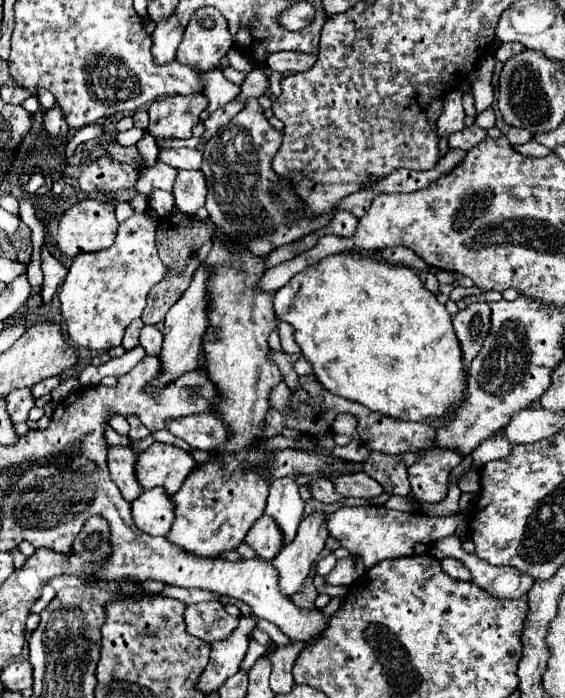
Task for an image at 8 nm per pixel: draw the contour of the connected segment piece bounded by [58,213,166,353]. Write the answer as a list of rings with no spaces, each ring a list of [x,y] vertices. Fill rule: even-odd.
[[[132,215],[120,223],[116,241],[108,249],[74,257],[58,295],[68,337],[74,347],[104,353],[120,345],[130,321],[142,315],[150,287],[166,273],[166,267],[156,253],[156,227],[158,221],[150,215]]]

